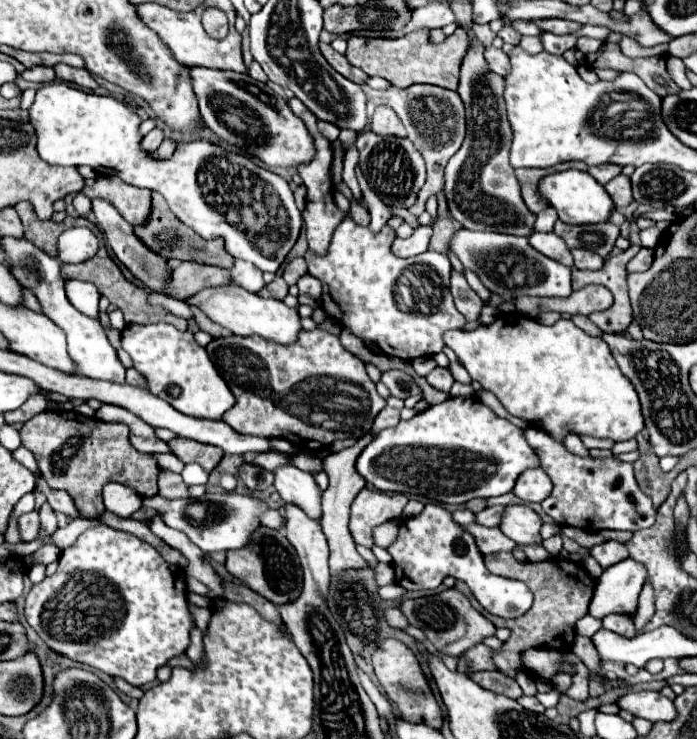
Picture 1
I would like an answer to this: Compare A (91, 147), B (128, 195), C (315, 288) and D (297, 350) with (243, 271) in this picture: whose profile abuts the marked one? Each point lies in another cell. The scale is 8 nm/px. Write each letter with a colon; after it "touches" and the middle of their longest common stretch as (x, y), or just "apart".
A: touches (249, 262)
B: apart
C: apart
D: apart

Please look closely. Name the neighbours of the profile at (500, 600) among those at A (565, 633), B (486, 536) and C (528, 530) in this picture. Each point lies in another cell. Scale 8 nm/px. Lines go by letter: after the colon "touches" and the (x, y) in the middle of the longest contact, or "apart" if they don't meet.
A: touches (501, 576)
B: touches (473, 538)
C: apart

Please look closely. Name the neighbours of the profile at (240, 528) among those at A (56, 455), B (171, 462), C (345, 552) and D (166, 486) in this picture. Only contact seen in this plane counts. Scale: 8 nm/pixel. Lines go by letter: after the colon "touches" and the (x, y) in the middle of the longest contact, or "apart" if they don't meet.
A: touches (150, 496)
B: apart
C: apart
D: touches (173, 498)

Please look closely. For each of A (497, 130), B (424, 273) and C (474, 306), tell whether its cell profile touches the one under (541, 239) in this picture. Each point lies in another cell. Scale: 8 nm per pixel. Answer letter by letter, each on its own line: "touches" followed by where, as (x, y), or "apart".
A: touches (540, 231)
B: apart
C: apart

